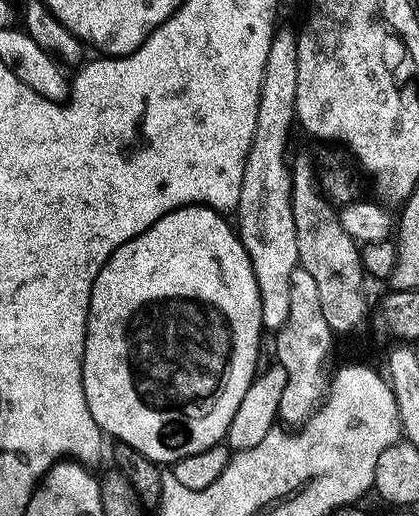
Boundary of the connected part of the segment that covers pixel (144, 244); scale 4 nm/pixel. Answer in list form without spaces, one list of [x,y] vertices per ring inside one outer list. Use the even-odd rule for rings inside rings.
[[[194,204],[182,206],[181,209],[167,214],[165,218],[155,222],[153,227],[143,236],[123,244],[111,256],[111,260],[99,272],[92,292],[89,293],[89,326],[85,330],[85,359],[83,360],[83,388],[87,396],[87,408],[91,408],[91,416],[101,429],[102,435],[109,434],[122,446],[135,448],[135,452],[143,452],[151,461],[169,468],[174,464],[187,460],[187,456],[199,456],[199,452],[207,452],[211,448],[222,445],[228,439],[229,429],[235,420],[235,412],[239,412],[239,404],[243,404],[243,396],[251,388],[253,379],[258,377],[261,362],[261,340],[263,337],[263,304],[259,284],[255,280],[253,265],[245,246],[241,243],[238,231],[224,222],[218,211],[207,206]]]

